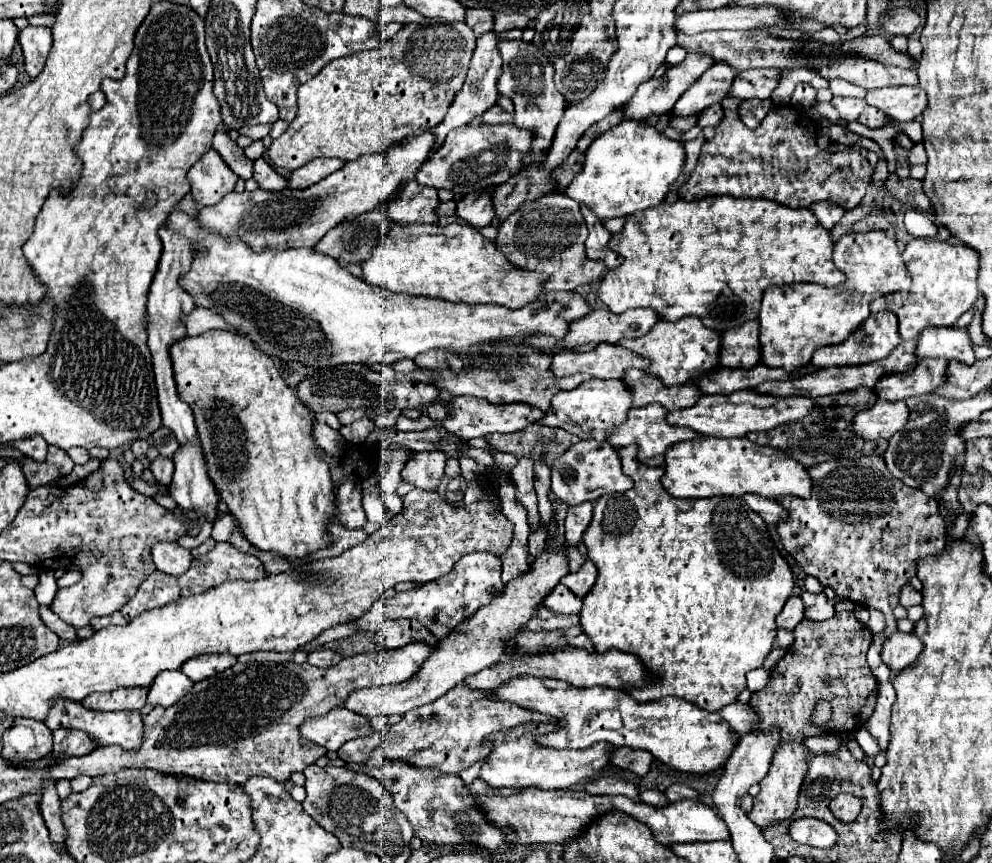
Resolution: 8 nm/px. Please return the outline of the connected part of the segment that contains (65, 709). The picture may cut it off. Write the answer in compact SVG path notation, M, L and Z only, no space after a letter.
M55 704L55 708L51 708L51 716L47 716L45 724L51 730L55 730L55 728L83 730L97 744L97 748L117 744L123 750L139 750L141 744L143 744L143 736L145 736L143 718L145 716L139 710L131 710L131 712L91 712L91 710L83 708L81 704Z

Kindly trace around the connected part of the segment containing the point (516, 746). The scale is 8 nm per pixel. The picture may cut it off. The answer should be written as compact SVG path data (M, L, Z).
M531 722L519 728L513 728L511 732L505 732L503 736L491 736L495 742L489 758L485 760L479 778L483 778L489 786L493 788L541 788L541 790L563 790L569 786L575 786L579 782L587 782L593 776L597 776L603 768L609 766L613 752L617 750L615 746L607 742L597 742L585 750L555 750L541 746L535 740L535 734L543 736L547 732L555 732L559 726L553 722L539 724Z

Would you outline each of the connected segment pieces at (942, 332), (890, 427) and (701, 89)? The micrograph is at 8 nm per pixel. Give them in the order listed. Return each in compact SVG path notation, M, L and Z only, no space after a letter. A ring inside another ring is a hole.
M927 328L919 336L917 344L919 358L947 358L965 364L975 362L973 342L967 328Z
M877 400L869 410L863 410L855 416L855 432L865 440L879 440L891 438L897 430L905 426L909 418L907 404L901 402L887 402Z
M713 64L699 80L695 80L695 86L691 86L679 98L679 104L675 104L673 108L675 116L699 114L711 104L723 102L733 86L735 74L737 72L729 64Z

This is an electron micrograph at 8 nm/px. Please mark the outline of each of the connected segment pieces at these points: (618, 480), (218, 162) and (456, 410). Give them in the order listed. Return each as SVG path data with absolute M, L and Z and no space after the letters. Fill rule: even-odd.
M581 440L567 448L561 458L555 460L551 466L551 492L563 500L569 506L597 500L603 494L613 492L627 492L633 486L633 480L621 472L621 462L607 442L595 442L595 440Z
M211 148L201 156L197 164L189 168L187 180L191 184L191 196L195 202L201 206L211 206L217 204L227 192L231 192L239 178Z
M455 396L449 406L449 416L443 420L443 428L451 434L455 434L461 440L471 440L477 436L487 436L491 432L501 432L501 434L513 434L521 432L529 424L541 420L545 412L541 412L535 406L515 402L515 404L491 404L485 398L473 398L473 396Z

